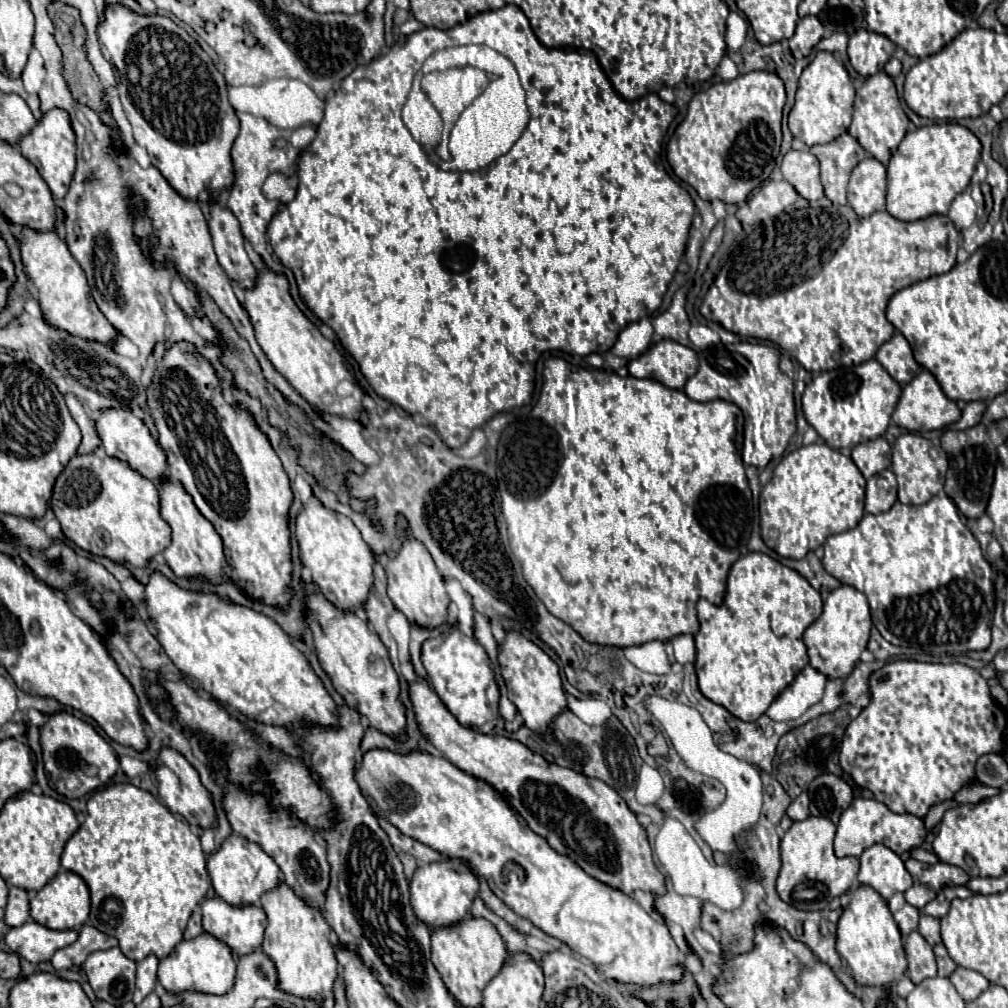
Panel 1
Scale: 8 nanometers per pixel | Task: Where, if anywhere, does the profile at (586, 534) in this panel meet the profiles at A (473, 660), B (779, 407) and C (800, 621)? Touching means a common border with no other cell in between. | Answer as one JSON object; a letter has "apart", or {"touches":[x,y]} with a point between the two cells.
{"A":"apart","B":{"touches":[732,403]},"C":{"touches":[714,602]}}

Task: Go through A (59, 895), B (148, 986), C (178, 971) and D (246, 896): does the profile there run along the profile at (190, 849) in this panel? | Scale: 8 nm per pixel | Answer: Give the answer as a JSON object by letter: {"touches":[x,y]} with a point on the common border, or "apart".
{"A":{"touches":[86,885]},"B":{"touches":[149,955]},"C":{"touches":[173,949]},"D":{"touches":[207,873]}}

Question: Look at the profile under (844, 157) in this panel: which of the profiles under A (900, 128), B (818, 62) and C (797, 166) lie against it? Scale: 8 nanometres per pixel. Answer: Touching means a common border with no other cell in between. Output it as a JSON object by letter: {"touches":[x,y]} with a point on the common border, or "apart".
{"A":{"touches":[858,142]},"B":{"touches":[829,141]},"C":{"touches":[819,170]}}

